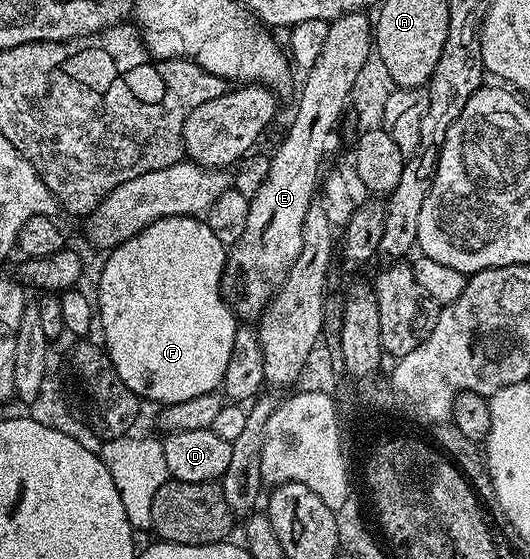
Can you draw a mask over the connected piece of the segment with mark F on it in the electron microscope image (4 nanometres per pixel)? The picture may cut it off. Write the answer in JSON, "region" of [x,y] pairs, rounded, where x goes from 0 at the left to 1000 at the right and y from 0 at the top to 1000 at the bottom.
{"region":[[[319,386],[281,401],[258,422],[236,429],[226,440],[200,456],[194,469],[194,485],[187,490],[187,540],[183,533],[183,583],[194,589],[192,617],[198,621],[202,633],[209,639],[213,658],[221,658],[221,673],[264,716],[277,712],[285,719],[300,719],[302,728],[334,723],[338,717],[358,716],[368,708],[381,708],[387,703],[411,699],[421,689],[425,673],[425,657],[432,651],[432,630],[440,630],[440,601],[447,589],[447,571],[442,558],[436,556],[423,533],[413,510],[421,499],[421,481],[428,470],[430,449],[402,422],[402,408],[391,404],[389,395],[375,386]]]}

